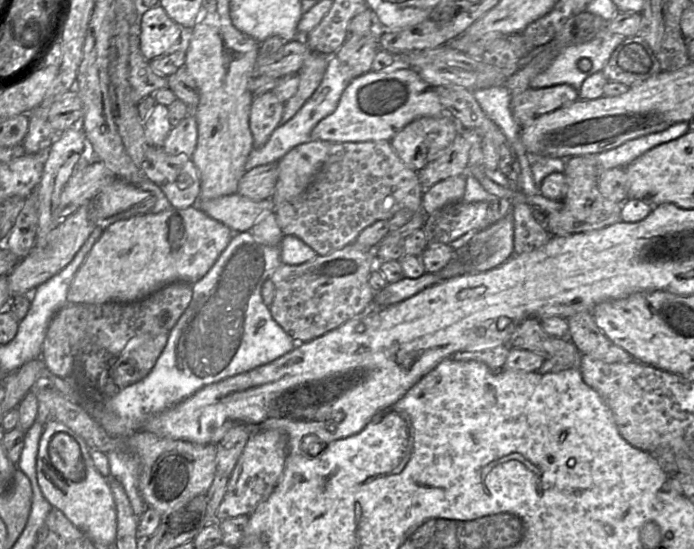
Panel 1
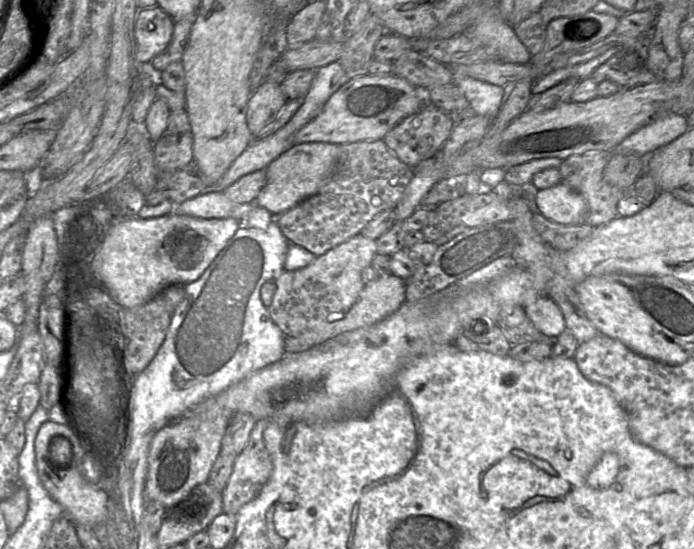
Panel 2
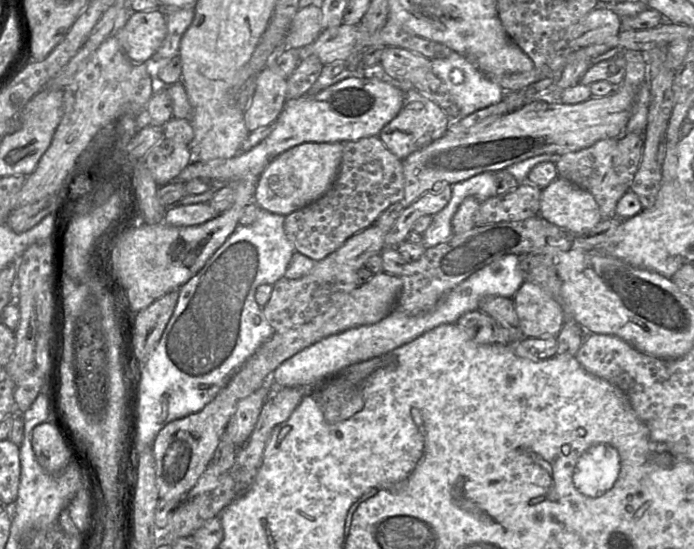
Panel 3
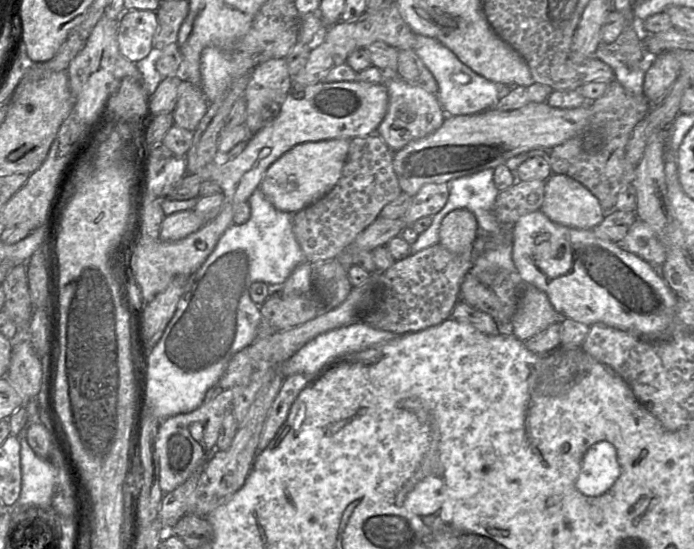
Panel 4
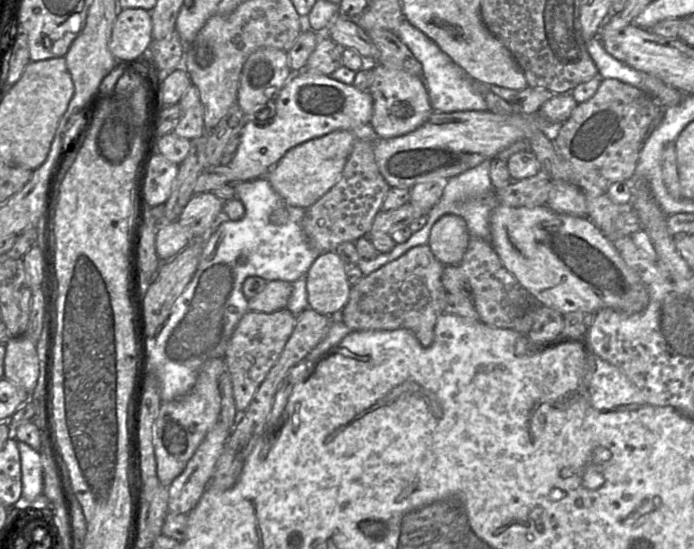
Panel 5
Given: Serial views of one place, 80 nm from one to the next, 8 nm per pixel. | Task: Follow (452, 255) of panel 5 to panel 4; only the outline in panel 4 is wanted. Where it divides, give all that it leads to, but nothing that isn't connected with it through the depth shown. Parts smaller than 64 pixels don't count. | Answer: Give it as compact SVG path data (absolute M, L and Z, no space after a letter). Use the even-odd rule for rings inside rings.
M456 209L443 218L438 244L452 253L462 253L472 245L477 236L475 216L467 209Z

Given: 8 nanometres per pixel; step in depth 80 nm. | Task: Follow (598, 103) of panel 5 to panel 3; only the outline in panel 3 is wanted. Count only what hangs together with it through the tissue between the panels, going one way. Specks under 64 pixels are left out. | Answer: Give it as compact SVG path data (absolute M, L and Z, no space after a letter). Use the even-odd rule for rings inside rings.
M618 138L599 140L588 148L561 155L555 164L558 177L585 189L594 197L603 219L616 216L617 203L629 190L633 179L633 175L618 173L613 166L613 155L618 141Z

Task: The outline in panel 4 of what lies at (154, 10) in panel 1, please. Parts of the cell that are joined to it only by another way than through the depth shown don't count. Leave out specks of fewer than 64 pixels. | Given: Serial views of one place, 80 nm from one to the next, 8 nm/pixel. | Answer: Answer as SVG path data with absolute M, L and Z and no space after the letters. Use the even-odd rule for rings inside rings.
M124 11L118 19L117 43L120 53L136 63L151 52L158 26L156 11Z

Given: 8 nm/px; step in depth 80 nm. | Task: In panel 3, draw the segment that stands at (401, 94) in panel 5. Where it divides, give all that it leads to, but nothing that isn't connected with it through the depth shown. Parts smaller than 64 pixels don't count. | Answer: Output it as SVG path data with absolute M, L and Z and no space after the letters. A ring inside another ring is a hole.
M410 89L405 91L404 103L400 112L382 128L378 137L387 149L402 161L411 153L441 138L451 123L450 118L436 103L417 90Z

